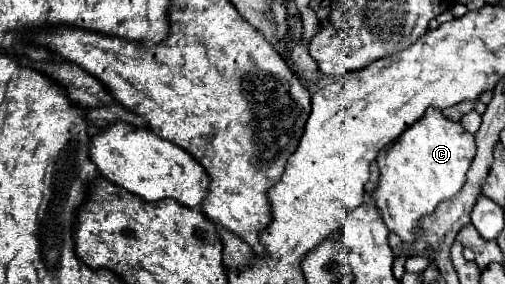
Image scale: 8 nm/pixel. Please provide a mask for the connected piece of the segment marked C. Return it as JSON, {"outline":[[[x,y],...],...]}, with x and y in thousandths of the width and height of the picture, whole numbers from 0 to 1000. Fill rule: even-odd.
{"outline":[[[846,384],[842,405],[798,461],[770,518],[750,532],[747,581],[754,637],[739,701],[762,792],[798,849],[834,842],[834,771],[853,757],[873,708],[893,701],[925,644],[925,602],[941,553],[941,489],[933,468],[901,468],[901,426],[877,412],[869,384]]]}

